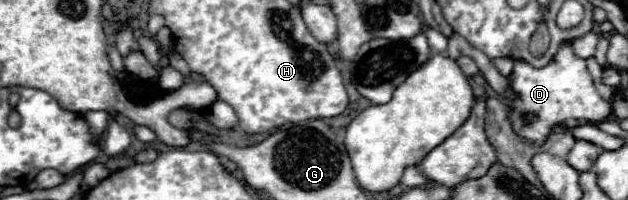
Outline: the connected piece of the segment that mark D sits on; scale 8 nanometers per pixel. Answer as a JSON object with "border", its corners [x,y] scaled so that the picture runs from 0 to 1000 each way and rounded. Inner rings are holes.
{"border":[[[896,220],[884,290],[858,350],[842,330],[839,310],[823,300],[814,370],[814,440],[826,480],[826,500],[817,510],[817,540],[811,560],[817,650],[833,690],[849,700],[852,720],[865,720],[881,630],[896,620],[900,600],[912,590],[951,620],[973,570],[973,520],[954,480],[932,300],[916,280],[906,220]]]}

